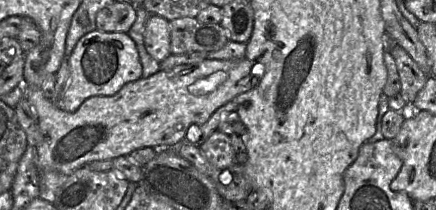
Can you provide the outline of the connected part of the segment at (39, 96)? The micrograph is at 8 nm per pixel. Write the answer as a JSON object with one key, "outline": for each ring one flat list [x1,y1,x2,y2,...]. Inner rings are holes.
{"outline":[[246,58,240,60,204,59,199,63,183,64,171,70,159,70,151,76,126,83,112,96,92,96,86,99,74,113,65,112,52,100,44,97,41,88,25,87,25,96,35,110,44,135,36,148,36,166,39,171,58,171,65,175,86,164,98,160,113,160,128,156,136,149,154,147,157,150,181,145,187,129,192,124,202,125,222,105,239,94,251,90,261,78,261,64],[259,69,259,74,253,74]]}

